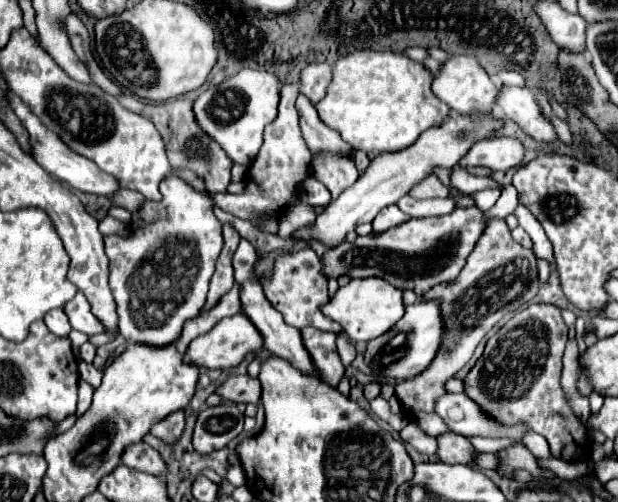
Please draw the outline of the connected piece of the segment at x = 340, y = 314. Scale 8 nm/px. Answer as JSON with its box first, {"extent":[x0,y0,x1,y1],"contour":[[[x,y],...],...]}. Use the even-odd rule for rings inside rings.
{"extent":[322,278,402,342],"contour":[[[352,278],[346,286],[340,286],[338,292],[322,306],[322,314],[342,326],[354,342],[370,342],[390,330],[402,318],[402,290],[390,286],[390,282],[382,278]]]}

